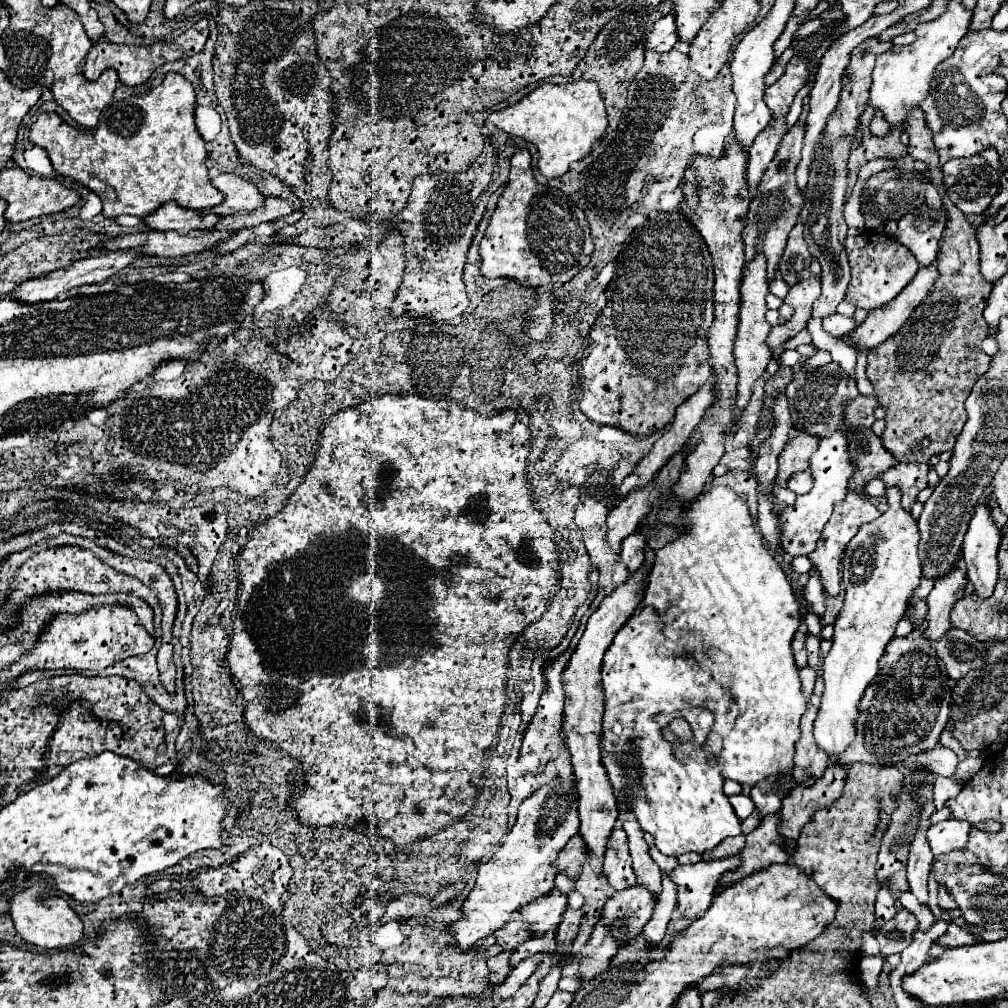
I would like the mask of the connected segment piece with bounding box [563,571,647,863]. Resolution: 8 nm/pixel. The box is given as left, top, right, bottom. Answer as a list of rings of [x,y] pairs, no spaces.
[[[637,571],[625,585],[619,585],[609,597],[601,601],[597,611],[589,617],[587,629],[569,661],[569,667],[563,671],[563,689],[565,689],[565,711],[563,711],[563,733],[567,737],[567,747],[571,753],[571,765],[577,779],[579,793],[579,833],[583,835],[589,855],[603,861],[605,843],[617,821],[617,799],[613,795],[611,781],[601,761],[601,719],[603,719],[603,687],[601,687],[601,663],[603,655],[609,649],[617,631],[629,621],[629,617],[639,609],[643,599],[643,589],[647,585],[645,571]]]

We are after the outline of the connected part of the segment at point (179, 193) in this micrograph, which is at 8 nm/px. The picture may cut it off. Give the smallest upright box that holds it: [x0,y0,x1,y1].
[29,73,223,217]

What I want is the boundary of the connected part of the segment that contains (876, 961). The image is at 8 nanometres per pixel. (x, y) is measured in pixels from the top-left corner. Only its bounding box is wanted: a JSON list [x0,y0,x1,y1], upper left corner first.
[859,955,883,989]

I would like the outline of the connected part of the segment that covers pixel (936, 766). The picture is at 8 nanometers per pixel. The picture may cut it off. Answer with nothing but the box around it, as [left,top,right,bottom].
[901,747,957,777]

